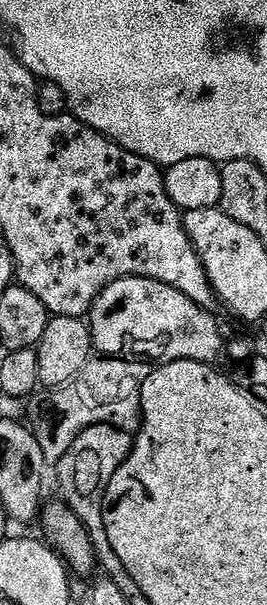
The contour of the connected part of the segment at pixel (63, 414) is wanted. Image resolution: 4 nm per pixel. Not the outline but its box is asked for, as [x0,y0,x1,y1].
[29,356,152,463]

